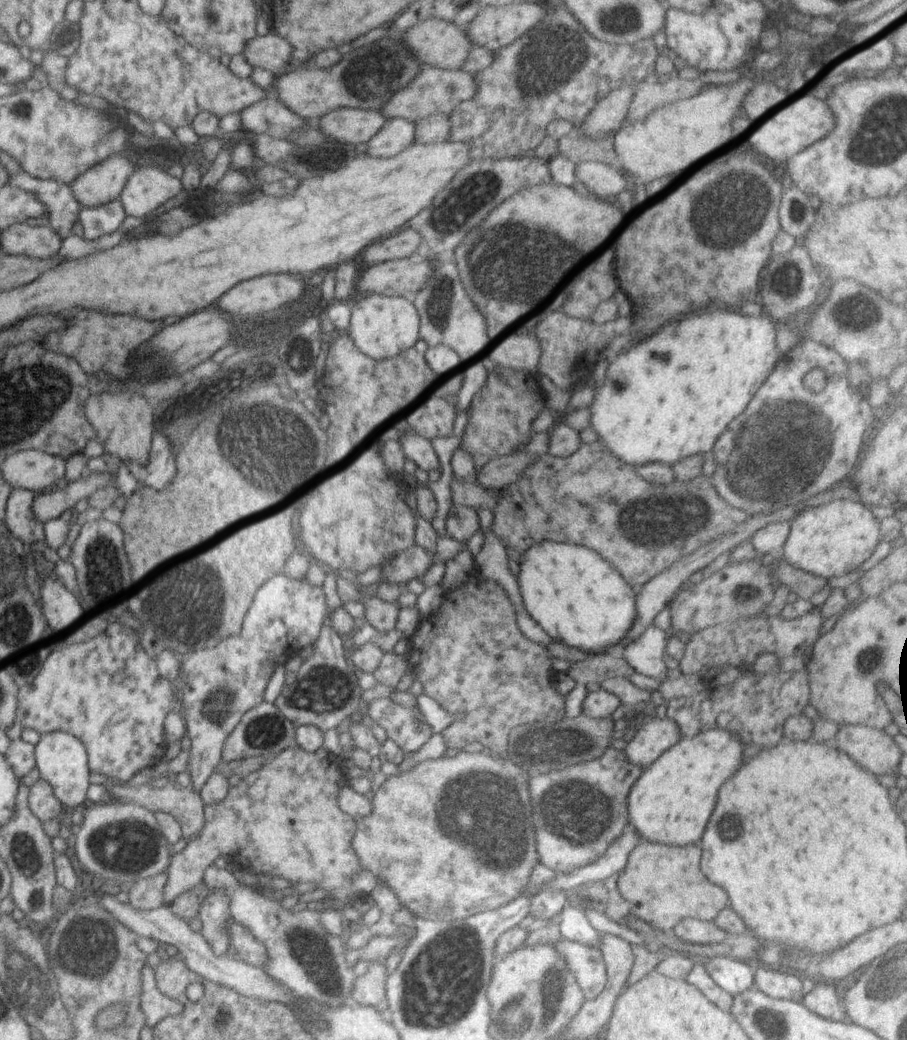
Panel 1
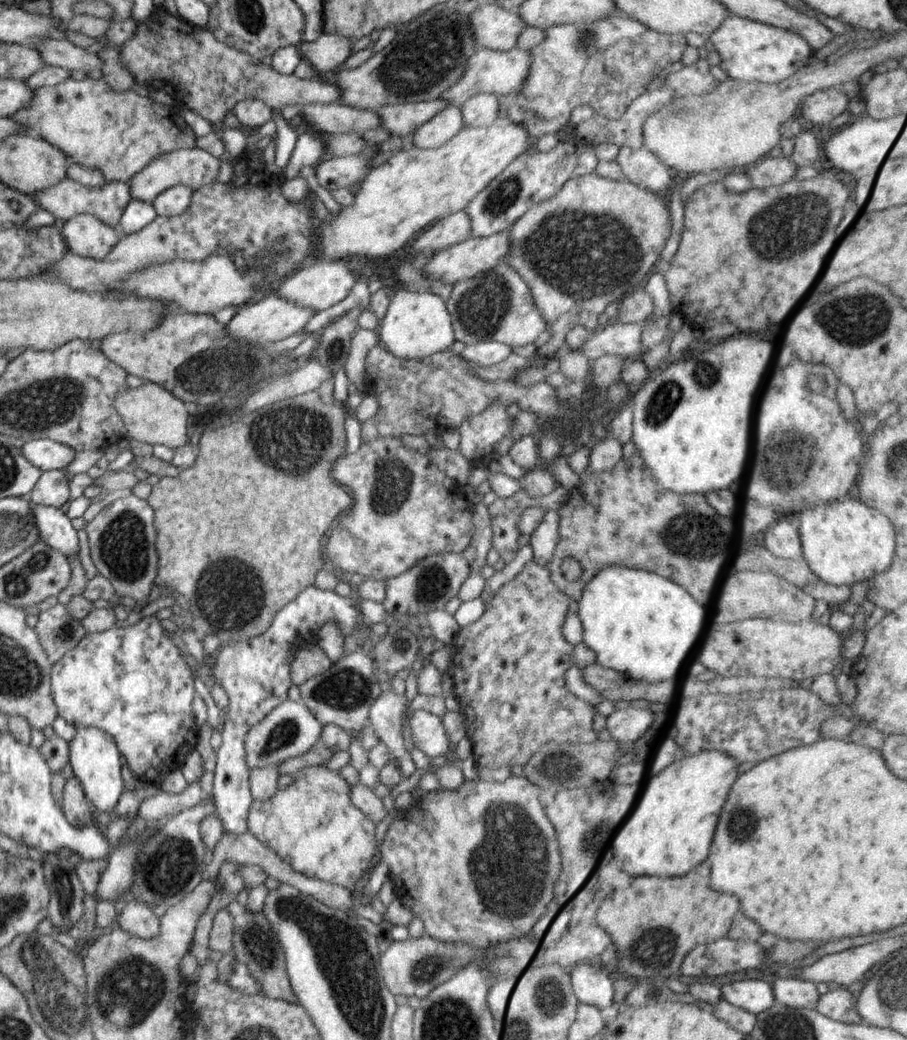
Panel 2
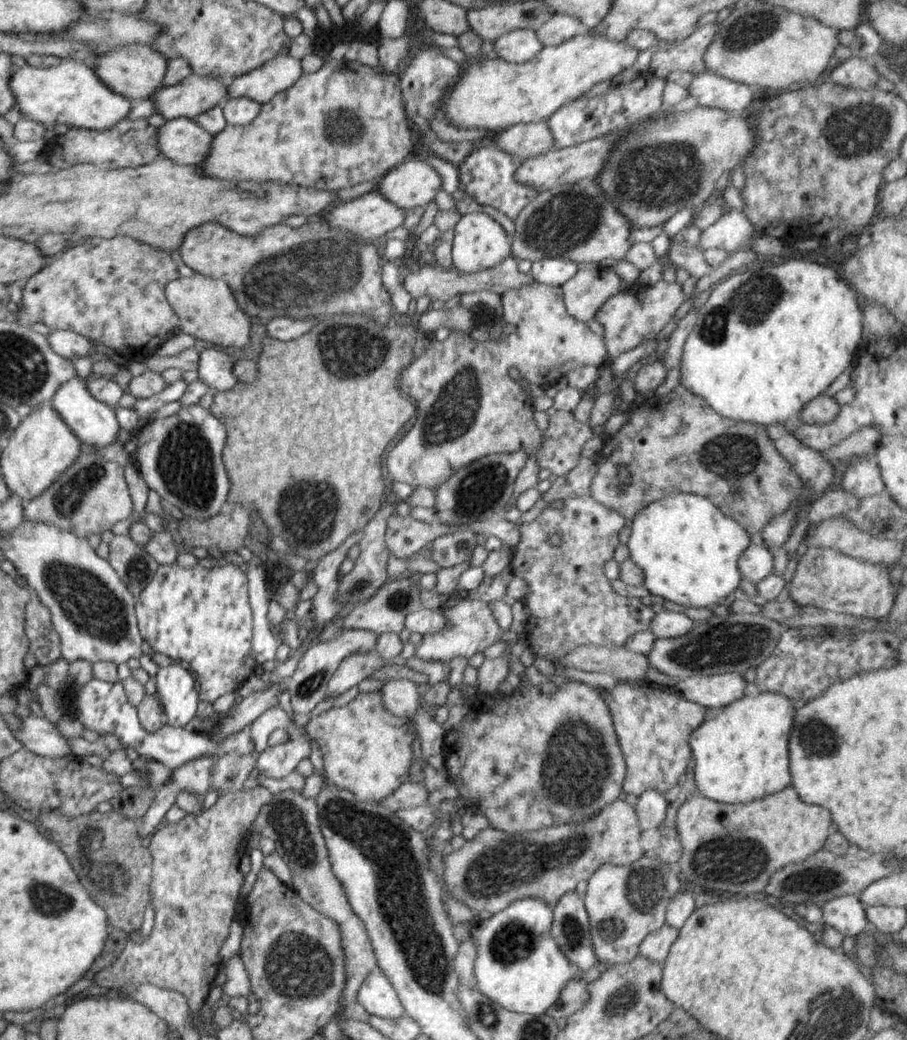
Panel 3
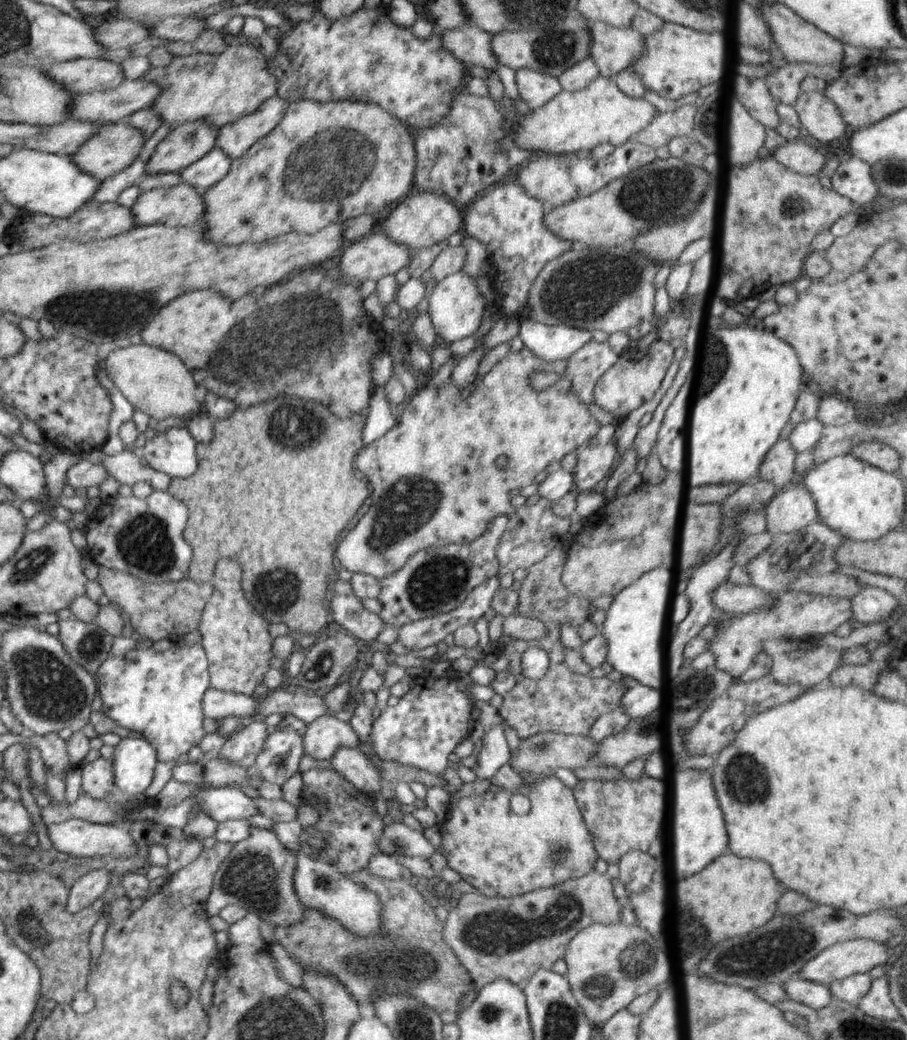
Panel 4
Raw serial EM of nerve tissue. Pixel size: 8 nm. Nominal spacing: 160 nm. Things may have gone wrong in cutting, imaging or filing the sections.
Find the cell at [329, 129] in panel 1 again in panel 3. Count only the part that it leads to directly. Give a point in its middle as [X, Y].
[499, 19]

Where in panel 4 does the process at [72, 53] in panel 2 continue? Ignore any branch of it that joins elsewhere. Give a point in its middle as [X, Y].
[187, 28]

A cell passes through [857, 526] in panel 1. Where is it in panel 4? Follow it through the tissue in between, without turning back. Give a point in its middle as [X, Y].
[862, 503]

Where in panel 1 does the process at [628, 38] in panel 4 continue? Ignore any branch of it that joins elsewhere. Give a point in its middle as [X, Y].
[432, 94]

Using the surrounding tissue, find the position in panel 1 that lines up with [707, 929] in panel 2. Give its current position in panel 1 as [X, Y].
[706, 905]

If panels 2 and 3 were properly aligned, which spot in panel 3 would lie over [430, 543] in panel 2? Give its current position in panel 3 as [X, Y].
[488, 456]

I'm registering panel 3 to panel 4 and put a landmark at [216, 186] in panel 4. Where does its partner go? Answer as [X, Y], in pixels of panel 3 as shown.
[254, 124]

